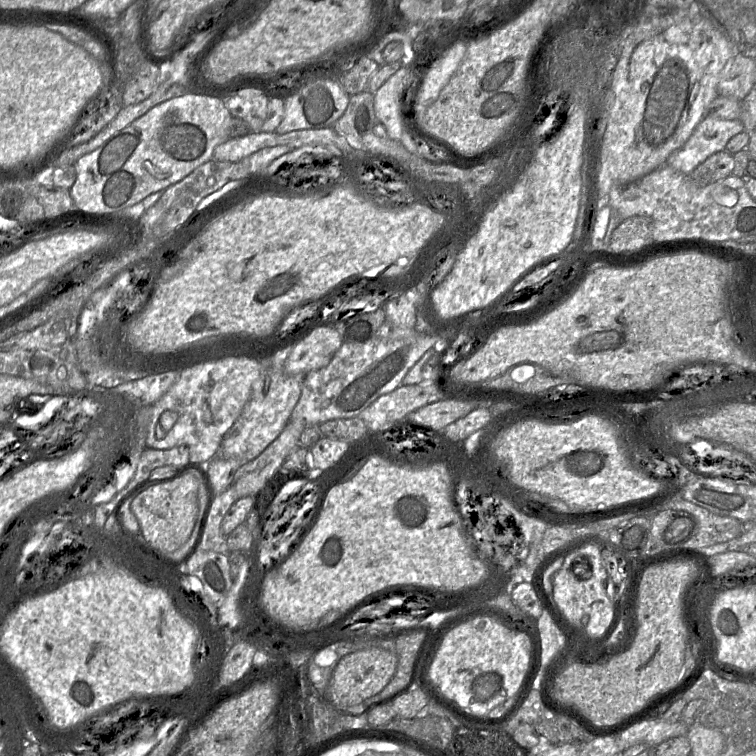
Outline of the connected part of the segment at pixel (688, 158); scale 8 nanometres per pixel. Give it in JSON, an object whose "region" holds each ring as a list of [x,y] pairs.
{"region":[[[705,117],[683,147],[669,156],[666,164],[683,174],[690,175],[708,157],[724,151],[728,141],[743,131],[744,125],[740,119]]]}

